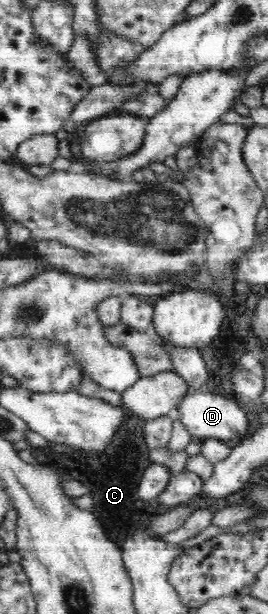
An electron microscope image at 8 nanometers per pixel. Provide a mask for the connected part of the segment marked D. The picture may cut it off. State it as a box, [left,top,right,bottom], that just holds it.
[169,391,249,441]

